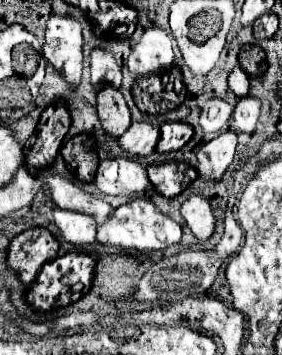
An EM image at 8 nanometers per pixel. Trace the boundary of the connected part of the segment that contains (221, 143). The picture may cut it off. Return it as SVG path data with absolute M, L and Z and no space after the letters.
M222 133L214 137L208 143L202 143L196 157L198 165L196 171L206 181L218 181L226 173L226 169L232 165L234 149L236 149L236 135L234 133Z

